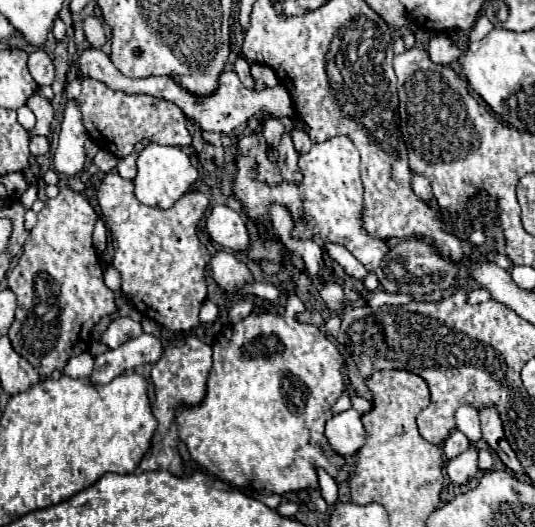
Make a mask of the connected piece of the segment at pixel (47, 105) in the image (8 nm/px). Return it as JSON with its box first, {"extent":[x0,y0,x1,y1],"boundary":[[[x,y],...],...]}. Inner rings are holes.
{"extent":[27,93,53,135],"boundary":[[[39,93],[31,95],[29,101],[27,101],[27,107],[35,113],[37,117],[37,125],[33,131],[29,131],[29,135],[49,135],[51,131],[51,121],[53,121],[53,107],[51,107],[51,101],[41,97]]]}

